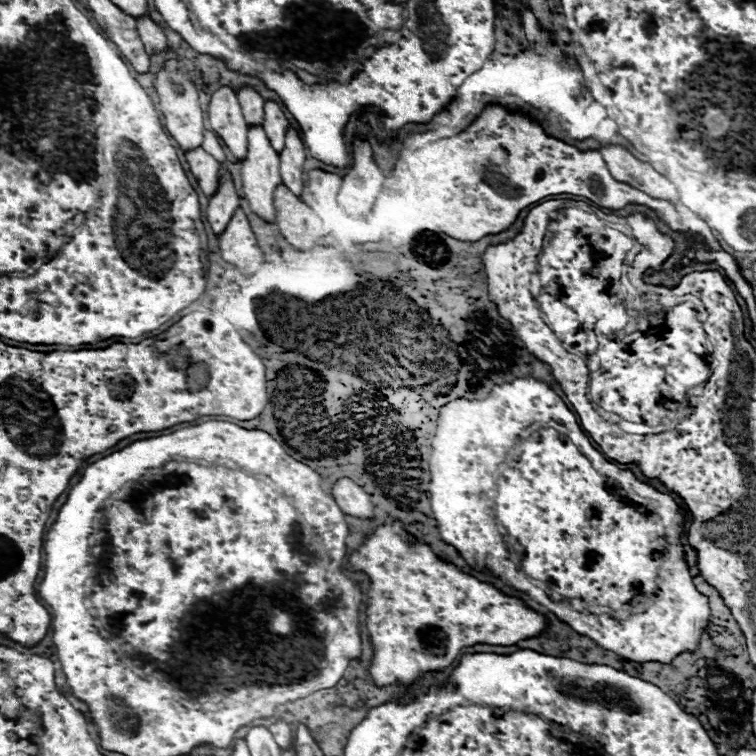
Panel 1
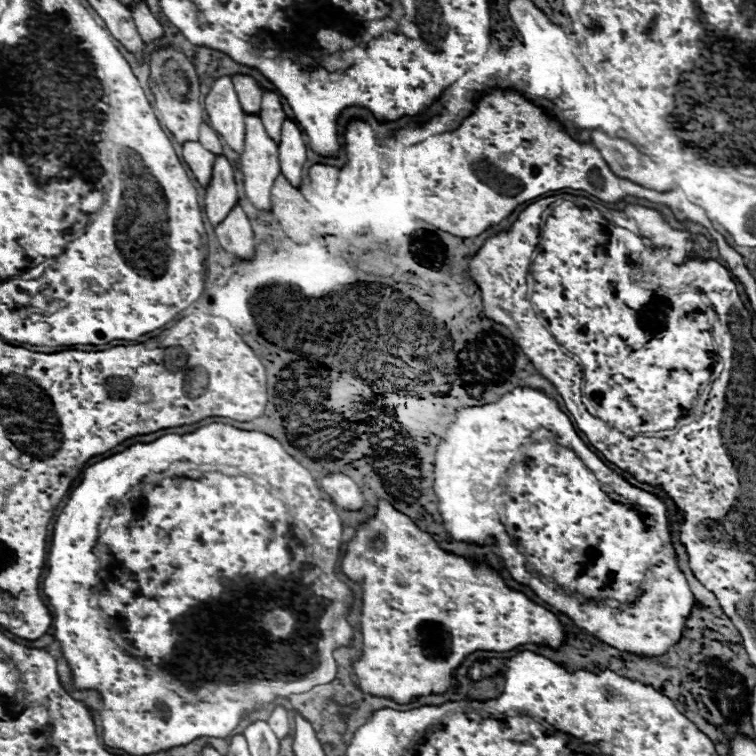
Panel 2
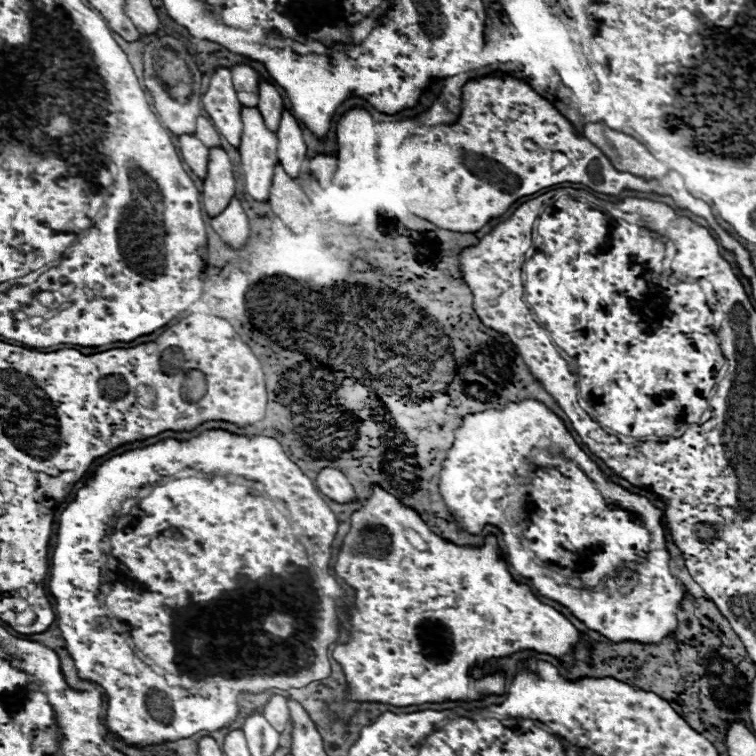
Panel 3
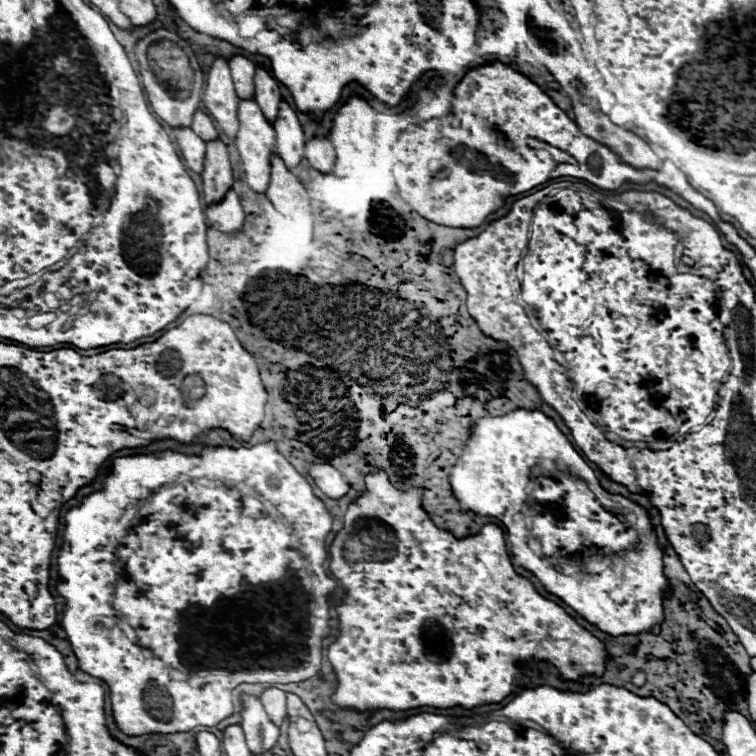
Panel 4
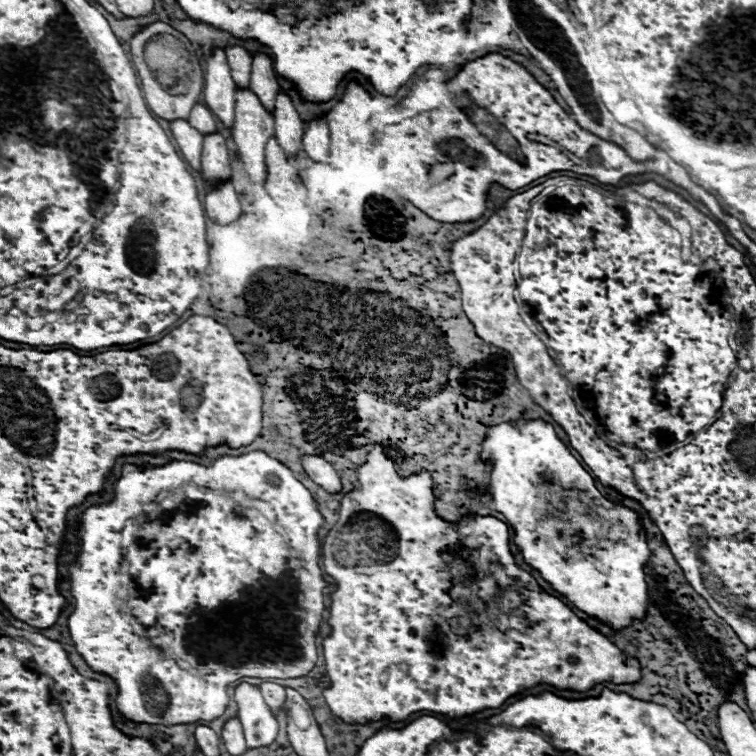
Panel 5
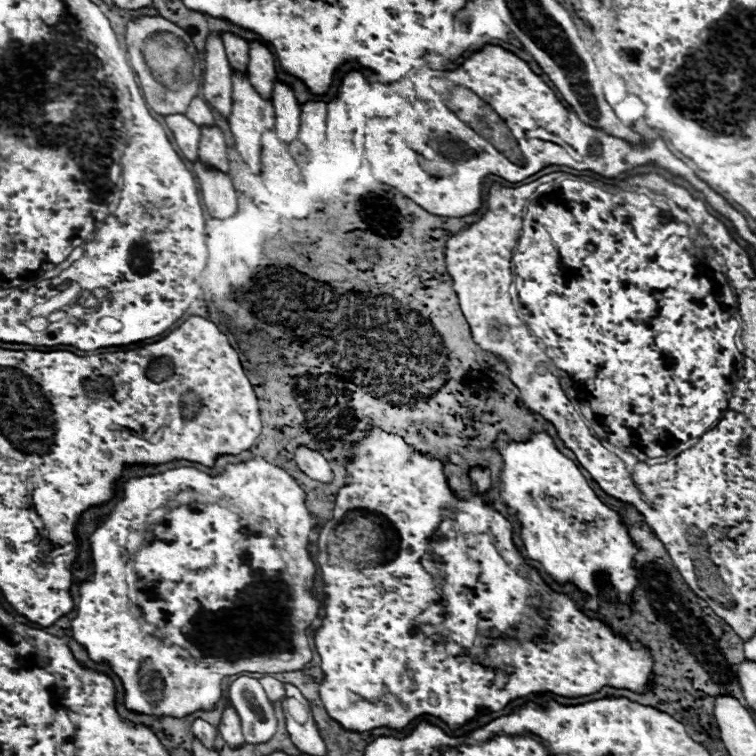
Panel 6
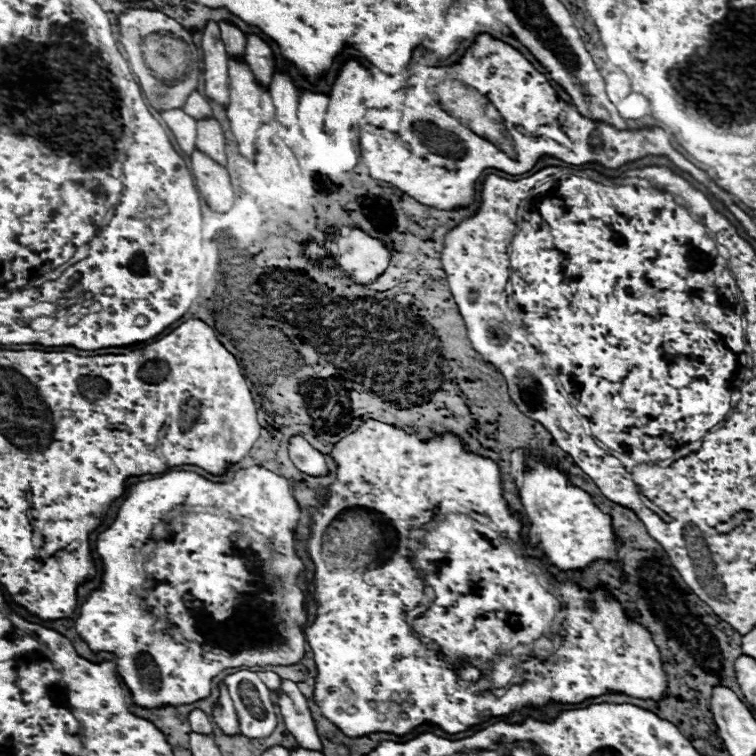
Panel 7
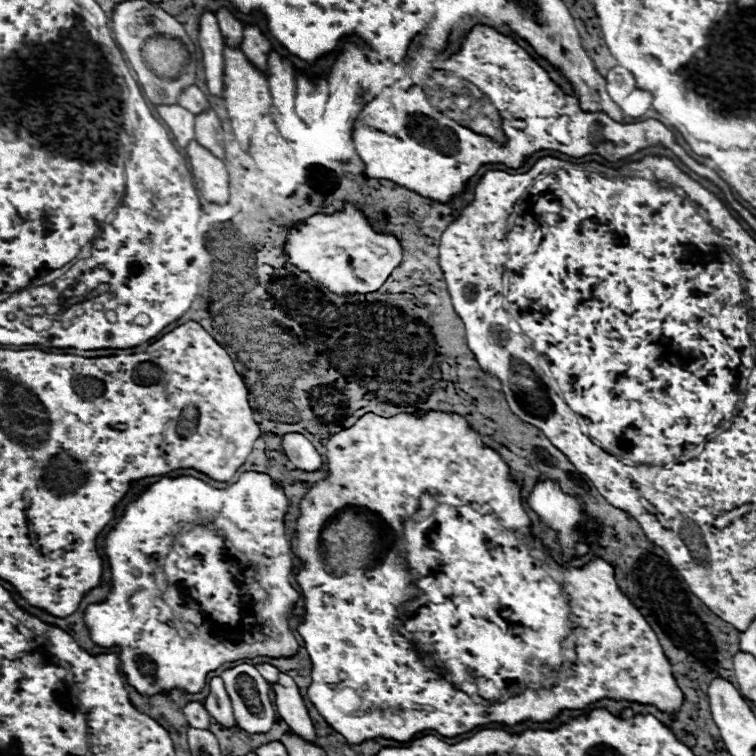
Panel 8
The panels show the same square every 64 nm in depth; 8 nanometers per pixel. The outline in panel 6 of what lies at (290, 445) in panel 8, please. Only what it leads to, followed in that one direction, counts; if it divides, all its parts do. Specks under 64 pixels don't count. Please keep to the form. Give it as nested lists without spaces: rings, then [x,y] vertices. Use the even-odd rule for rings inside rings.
[[[298,448],[296,450],[296,456],[294,456],[298,468],[310,476],[312,480],[318,480],[318,482],[332,482],[334,480],[334,472],[328,464],[328,460],[324,456],[320,456],[318,452],[312,452],[310,448]]]

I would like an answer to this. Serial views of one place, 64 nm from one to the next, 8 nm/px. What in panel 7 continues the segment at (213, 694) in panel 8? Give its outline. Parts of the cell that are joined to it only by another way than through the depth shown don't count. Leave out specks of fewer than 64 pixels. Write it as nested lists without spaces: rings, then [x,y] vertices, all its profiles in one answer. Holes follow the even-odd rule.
[[[220,684],[218,688],[220,688],[220,700],[218,700],[218,706],[216,706],[216,710],[214,710],[216,726],[218,726],[226,736],[238,736],[238,734],[240,734],[240,722],[238,722],[234,704],[232,704],[232,700],[230,700],[228,690],[224,688],[224,684]]]

